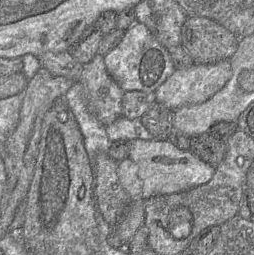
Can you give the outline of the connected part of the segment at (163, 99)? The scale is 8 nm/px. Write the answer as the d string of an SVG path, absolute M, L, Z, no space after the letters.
M230 59L175 69L155 91L155 102L171 110L210 99L232 75Z

